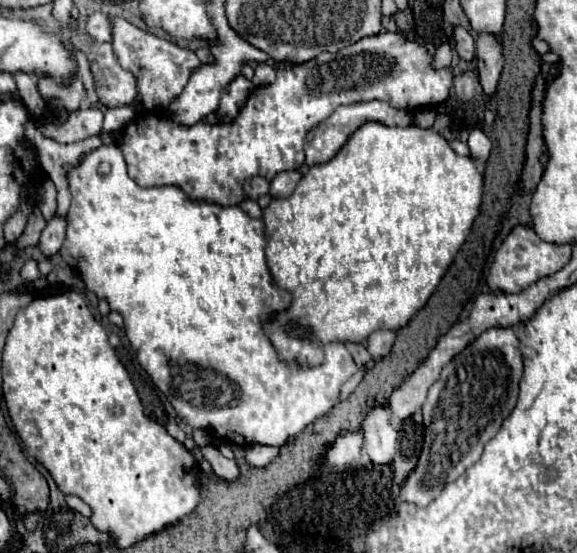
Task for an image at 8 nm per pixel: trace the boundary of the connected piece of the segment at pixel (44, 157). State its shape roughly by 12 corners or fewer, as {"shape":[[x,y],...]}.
{"shape":[[33,122],[27,138],[57,186],[57,216],[71,204],[67,170],[103,142],[99,136],[59,144]]}

